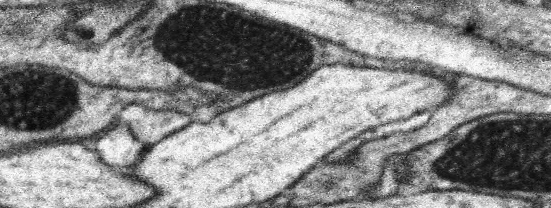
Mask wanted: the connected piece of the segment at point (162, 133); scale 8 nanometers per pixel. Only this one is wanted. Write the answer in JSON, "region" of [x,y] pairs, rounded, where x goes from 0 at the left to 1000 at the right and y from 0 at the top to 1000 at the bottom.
{"region":[[[256,500],[227,510],[212,563],[211,596],[234,606],[243,663],[269,697],[348,591],[341,529],[272,529]]]}

